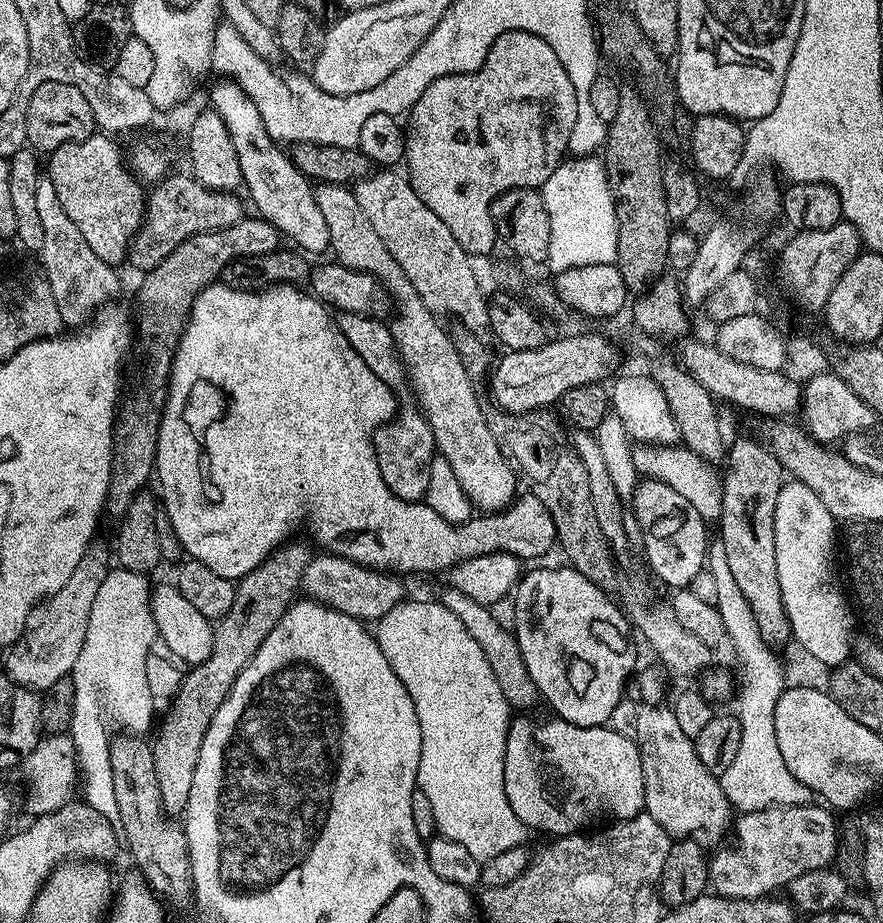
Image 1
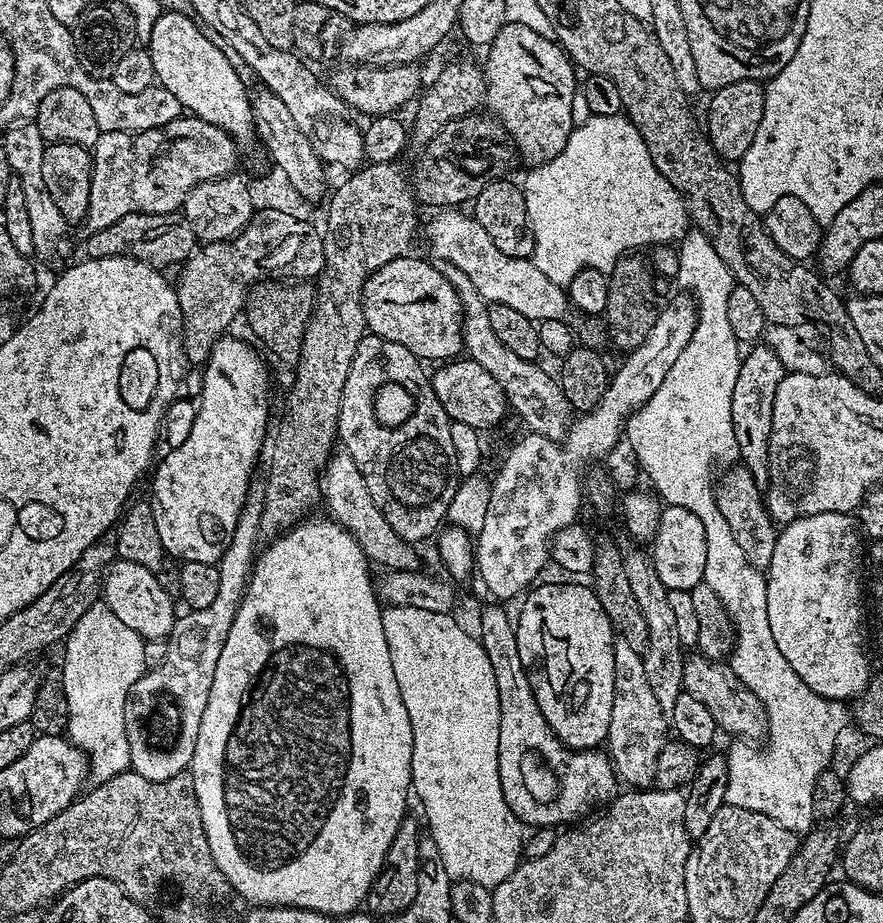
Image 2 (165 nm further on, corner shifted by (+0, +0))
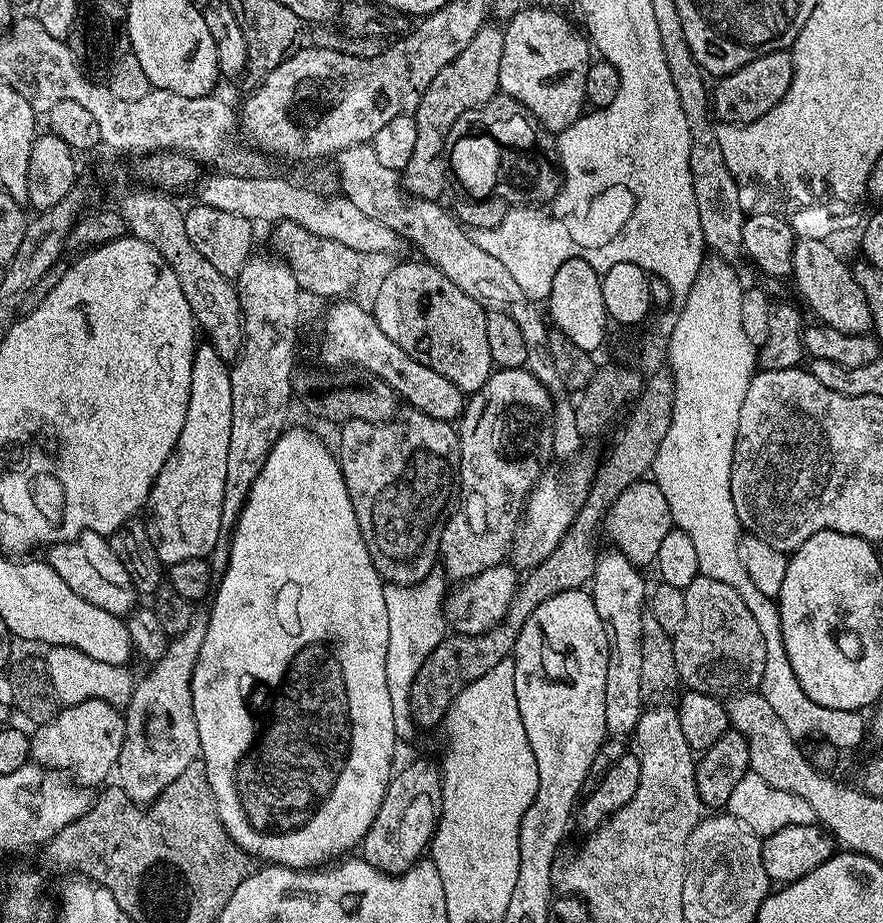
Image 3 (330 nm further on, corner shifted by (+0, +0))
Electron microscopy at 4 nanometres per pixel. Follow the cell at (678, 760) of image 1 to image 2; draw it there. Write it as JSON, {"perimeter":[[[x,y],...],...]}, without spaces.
{"perimeter":[[[626,641],[614,643],[614,698],[610,710],[610,730],[606,741],[606,752],[615,768],[616,775],[636,790],[644,790],[653,783],[656,759],[666,743],[664,731],[670,728],[670,720],[658,706],[654,690],[646,679],[646,666],[642,653],[633,650]]]}

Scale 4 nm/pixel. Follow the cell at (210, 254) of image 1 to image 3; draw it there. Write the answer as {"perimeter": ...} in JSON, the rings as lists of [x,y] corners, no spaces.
{"perimeter":[[[282,220],[271,230],[273,230],[271,251],[279,256],[280,259],[292,269],[298,286],[307,293],[307,295],[309,292],[312,296],[336,296],[332,298],[344,298],[351,293],[348,291],[355,286],[356,279],[360,276],[360,262],[362,262],[362,256],[359,253],[347,246],[342,246],[339,242],[316,237],[308,230],[304,230],[302,226],[295,225],[294,222]]]}

